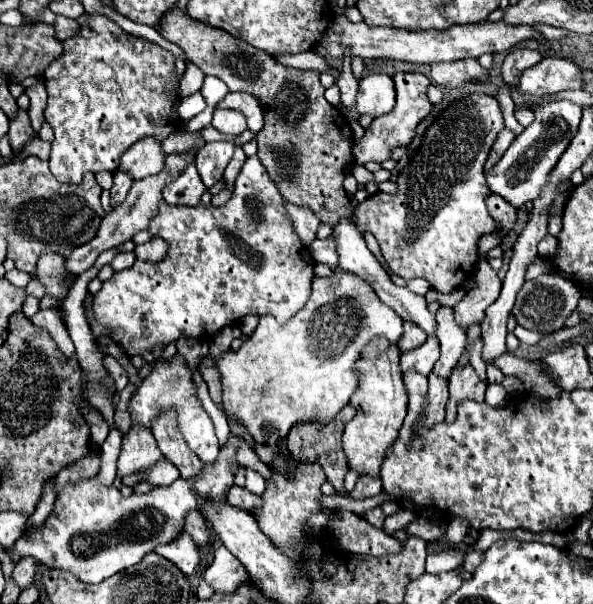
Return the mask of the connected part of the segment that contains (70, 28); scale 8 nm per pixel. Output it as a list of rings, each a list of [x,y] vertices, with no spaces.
[[[58,16],[56,24],[54,24],[54,30],[56,30],[58,40],[68,40],[68,38],[74,38],[74,36],[80,32],[80,24],[78,24],[76,20]]]

